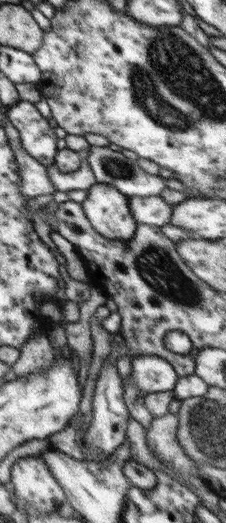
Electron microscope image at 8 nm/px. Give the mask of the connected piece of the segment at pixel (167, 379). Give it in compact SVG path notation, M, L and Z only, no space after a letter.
M139 356L132 361L130 379L146 396L158 391L173 391L179 376L168 361L157 356Z

